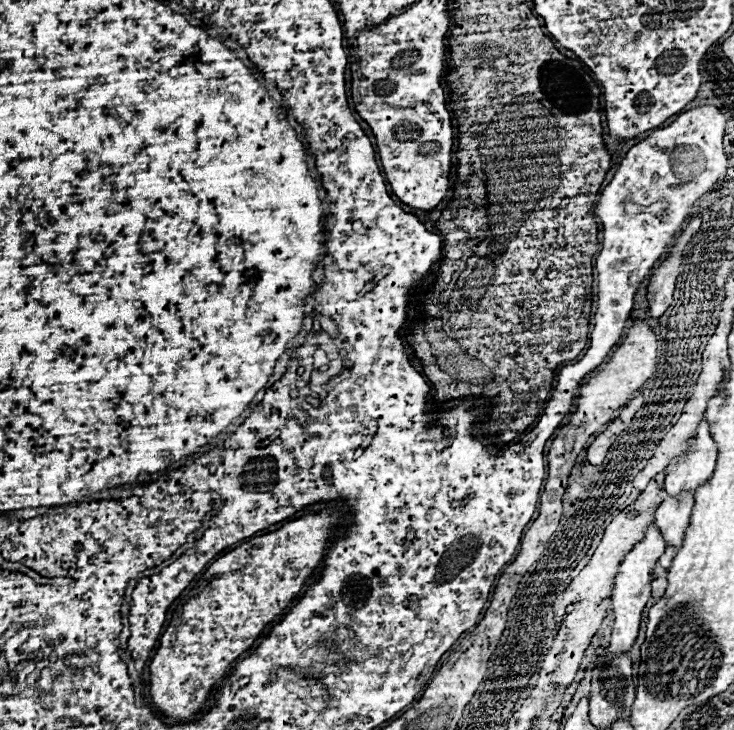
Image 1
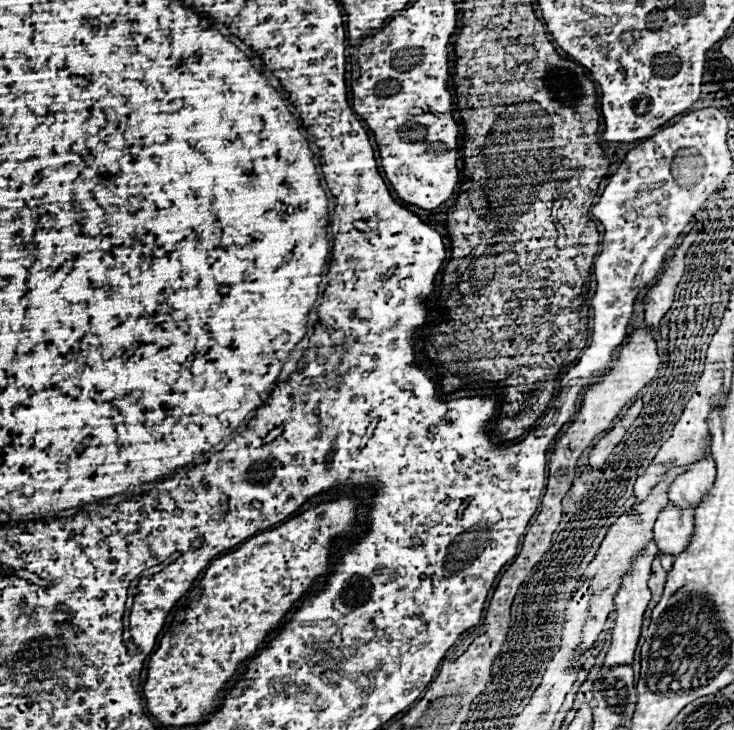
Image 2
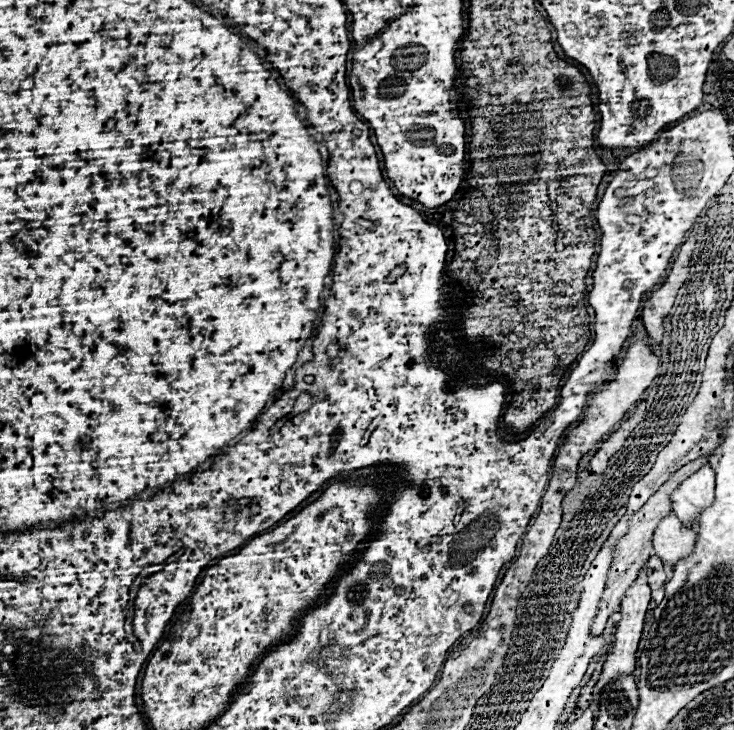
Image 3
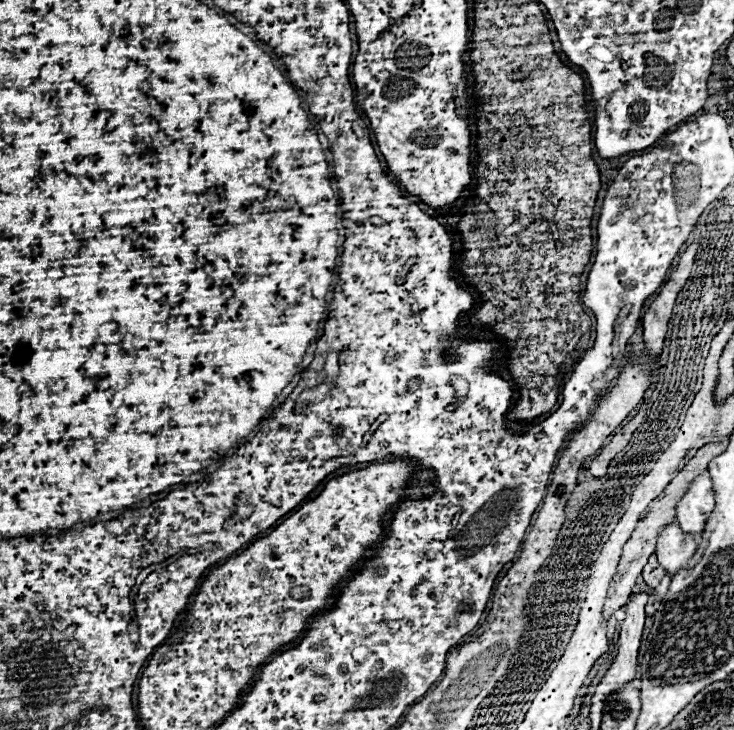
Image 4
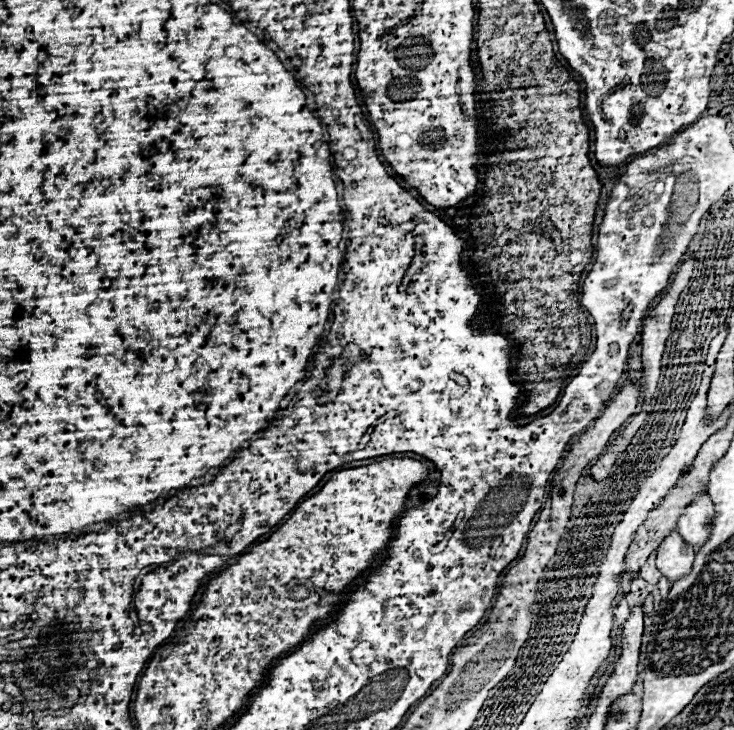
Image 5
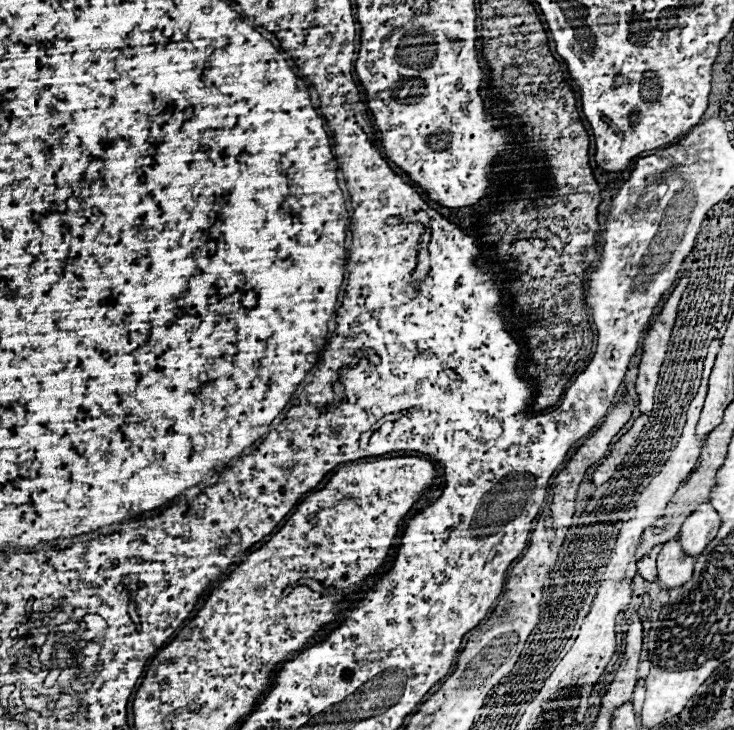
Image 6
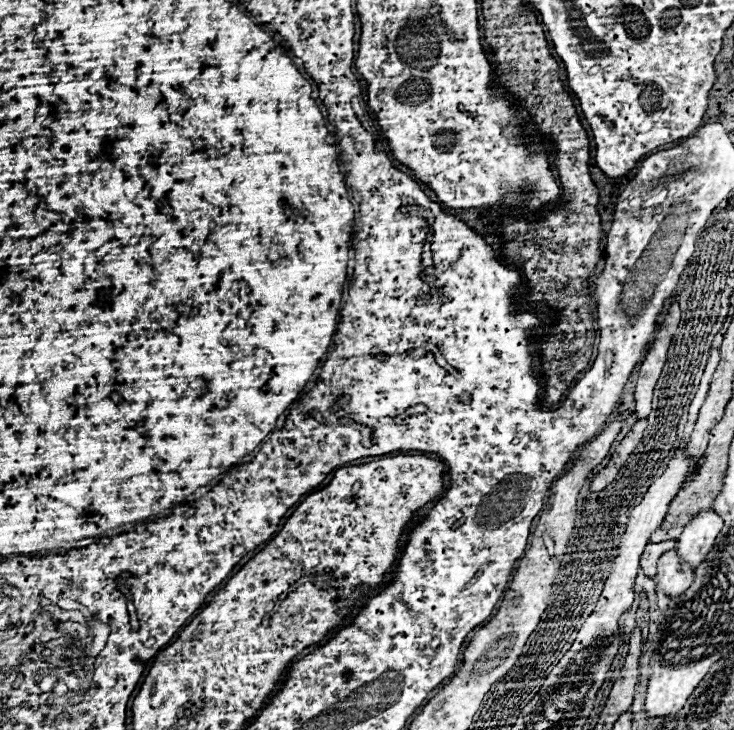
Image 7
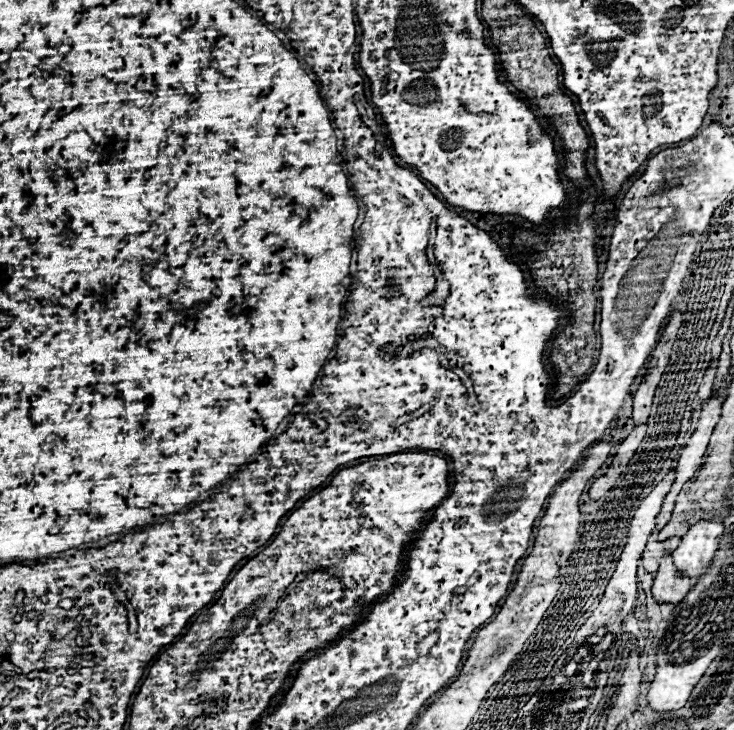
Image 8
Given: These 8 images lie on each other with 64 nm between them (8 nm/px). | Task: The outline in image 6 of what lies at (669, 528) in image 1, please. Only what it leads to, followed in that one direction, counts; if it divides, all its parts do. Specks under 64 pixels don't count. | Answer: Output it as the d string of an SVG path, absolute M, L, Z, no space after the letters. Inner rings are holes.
M678 538L668 540L658 554L658 580L666 584L668 590L686 584L692 578L694 558L682 552Z

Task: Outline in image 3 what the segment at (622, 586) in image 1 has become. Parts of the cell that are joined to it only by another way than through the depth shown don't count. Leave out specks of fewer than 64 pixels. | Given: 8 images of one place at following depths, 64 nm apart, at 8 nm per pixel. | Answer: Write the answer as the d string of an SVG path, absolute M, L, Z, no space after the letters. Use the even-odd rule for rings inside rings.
M648 564L642 566L638 578L634 580L634 584L626 590L622 602L620 602L620 614L622 614L622 620L618 622L616 626L616 640L614 640L614 648L612 652L606 656L606 662L604 662L604 668L602 668L602 674L600 674L600 680L598 684L594 686L594 700L600 698L600 692L602 688L616 676L620 674L632 674L634 672L634 664L636 664L636 650L638 650L638 642L640 642L640 634L642 634L642 624L644 624L644 614L646 614L646 608L648 608L648 602L650 602L650 588L648 588L648 582L646 582L646 570L648 570Z

